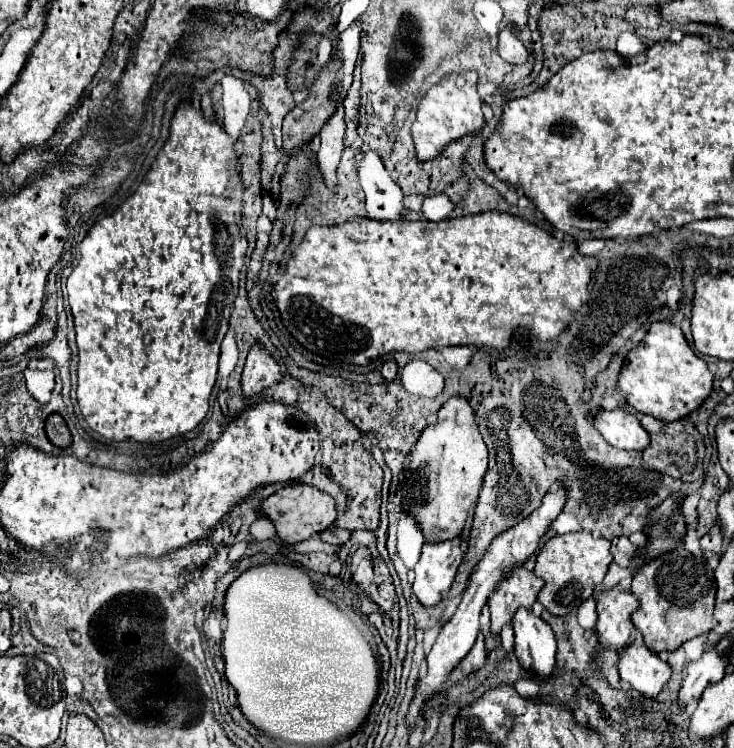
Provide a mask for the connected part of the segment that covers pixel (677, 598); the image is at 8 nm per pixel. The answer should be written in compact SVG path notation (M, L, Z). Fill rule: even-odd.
M678 547L648 565L644 565L632 579L632 593L638 597L640 607L632 613L634 627L642 633L644 643L654 653L660 651L676 651L684 641L694 639L698 635L706 635L714 627L714 597L716 597L716 581L710 565L704 557L696 557L690 551Z

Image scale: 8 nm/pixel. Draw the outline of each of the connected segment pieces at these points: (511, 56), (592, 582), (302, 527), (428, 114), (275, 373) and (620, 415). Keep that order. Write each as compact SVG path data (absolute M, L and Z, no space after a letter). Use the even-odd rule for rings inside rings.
M504 29L500 35L498 35L498 51L500 51L500 57L512 65L522 65L524 61L528 61L528 51L526 47L520 43L520 39Z
M578 531L548 539L536 557L536 569L534 569L534 573L546 583L538 593L538 601L552 615L568 615L570 611L578 609L578 605L584 599L592 595L594 587L604 579L610 563L612 563L610 541L604 537L594 537L592 533Z
M306 483L286 485L286 487L278 489L266 501L262 501L260 509L276 525L280 541L288 543L288 545L296 545L296 543L300 543L300 541L304 541L316 533L326 531L328 527L332 527L332 523L336 521L336 515L338 515L336 501L330 495L326 495L320 489L306 485Z
M474 71L462 75L448 75L434 85L418 105L418 117L412 125L412 139L420 161L432 161L454 141L476 133L486 125L482 113L482 99L478 95L478 75Z
M260 341L252 345L244 365L244 373L242 373L244 395L252 397L262 389L278 383L280 377L282 377L282 367L276 361L276 357Z
M598 409L598 413L594 415L594 423L596 429L612 447L624 451L640 451L650 445L648 431L640 425L636 415L630 411Z

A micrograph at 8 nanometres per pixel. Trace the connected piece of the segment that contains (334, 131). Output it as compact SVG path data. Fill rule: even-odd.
M338 101L334 113L326 121L326 125L320 131L320 149L316 153L318 167L324 177L324 185L334 191L338 183L338 165L340 155L344 149L344 135L346 135L346 123L344 123L344 103Z

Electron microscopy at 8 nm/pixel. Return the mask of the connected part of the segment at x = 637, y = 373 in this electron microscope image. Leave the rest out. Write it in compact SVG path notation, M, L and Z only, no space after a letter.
M660 321L652 323L648 335L636 349L628 351L618 377L618 387L638 413L672 423L700 409L700 405L712 393L714 373L706 361L690 349L680 327L670 321Z

